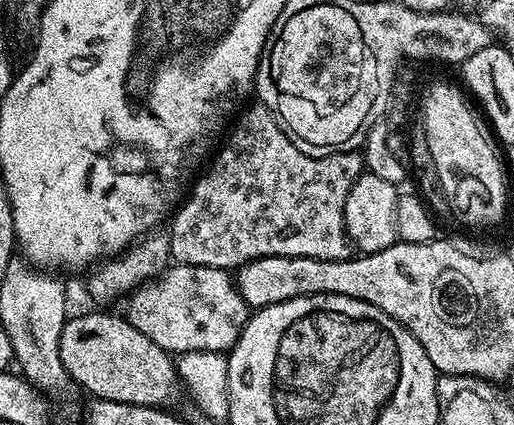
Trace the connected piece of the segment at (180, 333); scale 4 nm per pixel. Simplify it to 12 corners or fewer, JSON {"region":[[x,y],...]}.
{"region":[[169,265],[128,323],[173,356],[231,350],[250,317],[233,275]]}

